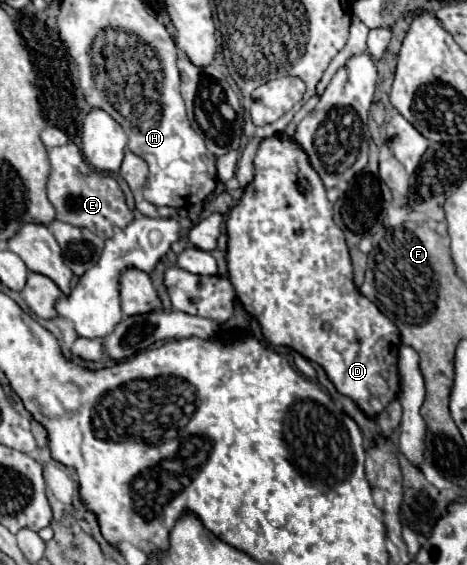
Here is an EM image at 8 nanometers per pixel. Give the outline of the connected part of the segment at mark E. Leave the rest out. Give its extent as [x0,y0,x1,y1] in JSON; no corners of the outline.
[47,143,133,239]

